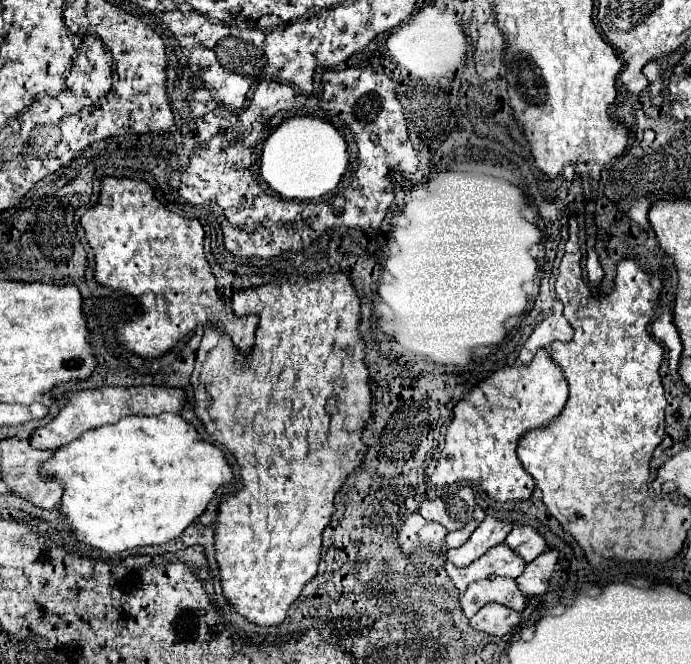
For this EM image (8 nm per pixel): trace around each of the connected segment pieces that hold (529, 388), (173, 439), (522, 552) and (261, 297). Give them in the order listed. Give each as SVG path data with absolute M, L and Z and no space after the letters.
M547 348L537 350L535 358L531 360L531 366L515 366L515 368L503 366L503 368L497 368L495 372L491 372L483 382L473 386L471 392L461 402L455 404L453 420L447 426L447 434L445 434L445 448L439 456L431 482L435 486L447 486L447 484L453 484L459 480L477 482L493 500L499 500L499 502L531 498L535 480L517 462L515 448L517 448L519 438L525 432L551 422L551 418L555 418L561 412L561 408L567 402L567 388L569 386L563 376L563 370L559 368L559 364L555 364L551 360Z
M159 414L153 418L127 416L115 424L85 432L43 462L43 470L57 476L65 488L59 512L75 538L109 554L137 546L165 544L181 536L205 512L217 490L231 488L237 482L219 446L203 440L197 428L179 414Z
M531 524L515 526L509 532L509 536L505 538L505 544L511 546L519 556L523 556L525 562L535 560L541 552L545 552L549 548L545 536Z
M335 272L335 274L315 274L315 276L299 276L299 274L281 274L269 284L261 284L255 288L245 288L233 292L233 310L237 316L245 316L249 312L259 314L259 326L255 330L255 346L247 356L243 356L239 350L235 350L233 340L221 330L215 328L215 324L205 326L203 340L197 350L197 360L195 360L195 370L191 374L191 384L195 390L195 414L201 418L205 424L209 436L217 442L223 444L239 462L241 466L241 484L239 490L231 496L225 496L225 500L219 504L219 516L217 516L217 530L215 530L215 552L217 552L217 564L221 570L221 586L225 598L237 608L241 616L245 616L249 622L261 624L261 626L273 626L281 624L285 620L287 608L297 600L301 594L303 586L317 574L319 566L319 554L321 554L321 534L327 528L331 514L335 512L333 498L345 478L359 466L363 460L367 446L363 444L363 432L365 424L371 418L371 402L373 394L369 388L369 370L363 362L365 358L365 342L359 330L361 324L361 298L349 278L347 272Z

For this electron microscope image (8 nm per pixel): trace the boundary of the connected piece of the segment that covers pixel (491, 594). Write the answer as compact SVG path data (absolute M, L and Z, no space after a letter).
M495 576L487 580L477 580L467 586L463 598L461 598L461 608L467 618L471 618L479 608L483 608L487 602L499 602L505 604L513 610L523 610L527 596L519 590L517 582L507 576Z

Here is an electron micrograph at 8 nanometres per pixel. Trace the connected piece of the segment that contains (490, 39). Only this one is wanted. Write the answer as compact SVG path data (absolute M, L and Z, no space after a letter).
M485 22L479 28L477 44L475 44L475 68L477 74L485 80L493 80L499 76L503 66L503 50L505 38L495 22Z

